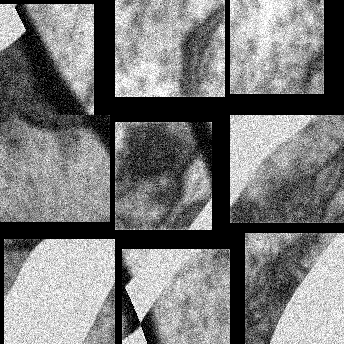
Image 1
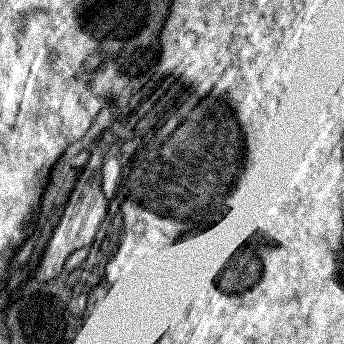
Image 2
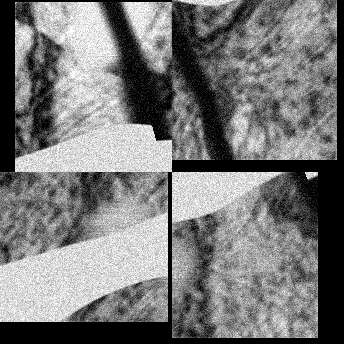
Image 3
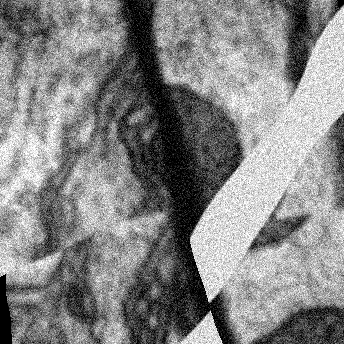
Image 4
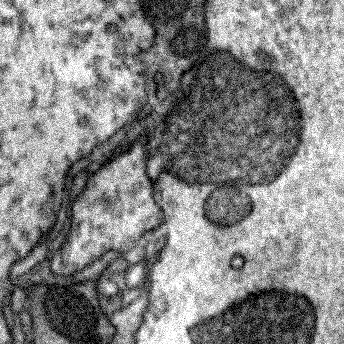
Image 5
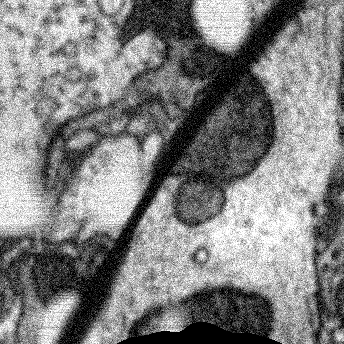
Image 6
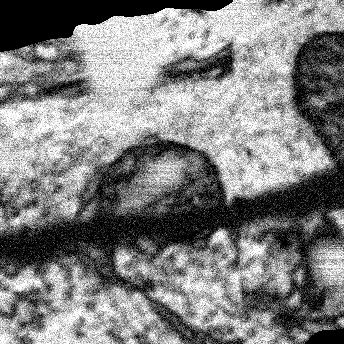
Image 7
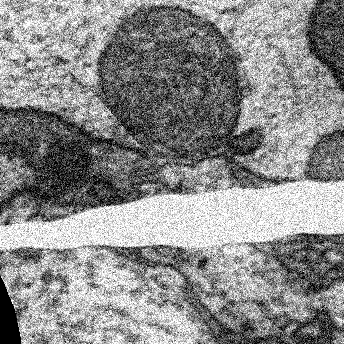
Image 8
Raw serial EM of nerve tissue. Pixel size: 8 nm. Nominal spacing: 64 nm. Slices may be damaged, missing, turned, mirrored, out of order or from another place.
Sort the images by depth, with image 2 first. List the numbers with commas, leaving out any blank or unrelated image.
2, 6, 5, 3, 7, 1, 8, 4

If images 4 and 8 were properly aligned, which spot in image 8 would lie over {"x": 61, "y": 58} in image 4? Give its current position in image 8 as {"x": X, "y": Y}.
{"x": 91, "y": 305}

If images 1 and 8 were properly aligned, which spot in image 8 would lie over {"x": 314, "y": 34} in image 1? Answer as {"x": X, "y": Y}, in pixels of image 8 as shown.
{"x": 100, "y": 254}

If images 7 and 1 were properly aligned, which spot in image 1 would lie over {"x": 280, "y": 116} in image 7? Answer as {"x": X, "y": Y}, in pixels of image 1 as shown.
{"x": 97, "y": 210}

